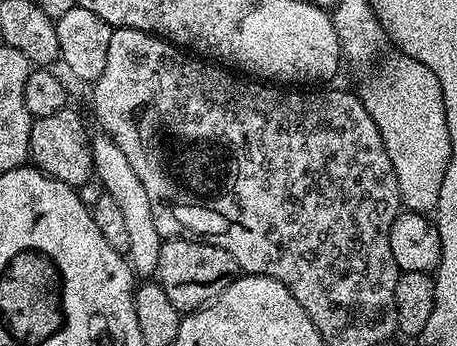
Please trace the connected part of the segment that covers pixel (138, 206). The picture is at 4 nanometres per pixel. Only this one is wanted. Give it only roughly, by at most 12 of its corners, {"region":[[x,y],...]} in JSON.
{"region":[[92,135],[93,172],[123,211],[137,276],[156,275],[162,236],[143,180],[113,138]]}

